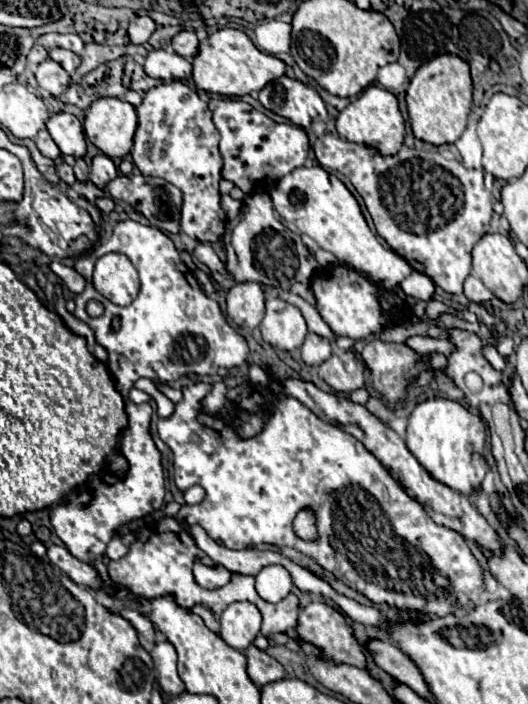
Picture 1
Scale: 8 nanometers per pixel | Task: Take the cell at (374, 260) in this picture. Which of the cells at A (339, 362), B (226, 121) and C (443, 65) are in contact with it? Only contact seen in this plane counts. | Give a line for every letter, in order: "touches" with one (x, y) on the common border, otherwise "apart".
A: apart
B: touches (286, 174)
C: apart

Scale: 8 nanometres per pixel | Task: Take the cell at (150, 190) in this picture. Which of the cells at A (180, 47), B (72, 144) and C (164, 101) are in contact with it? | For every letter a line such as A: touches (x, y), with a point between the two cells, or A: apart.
A: apart
B: apart
C: touches (177, 188)

